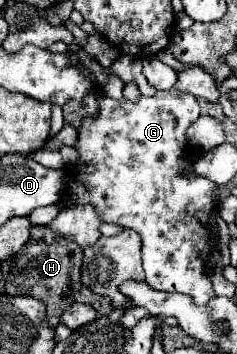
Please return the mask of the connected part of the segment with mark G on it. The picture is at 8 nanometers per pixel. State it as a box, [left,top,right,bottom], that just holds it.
[59,88,217,306]

